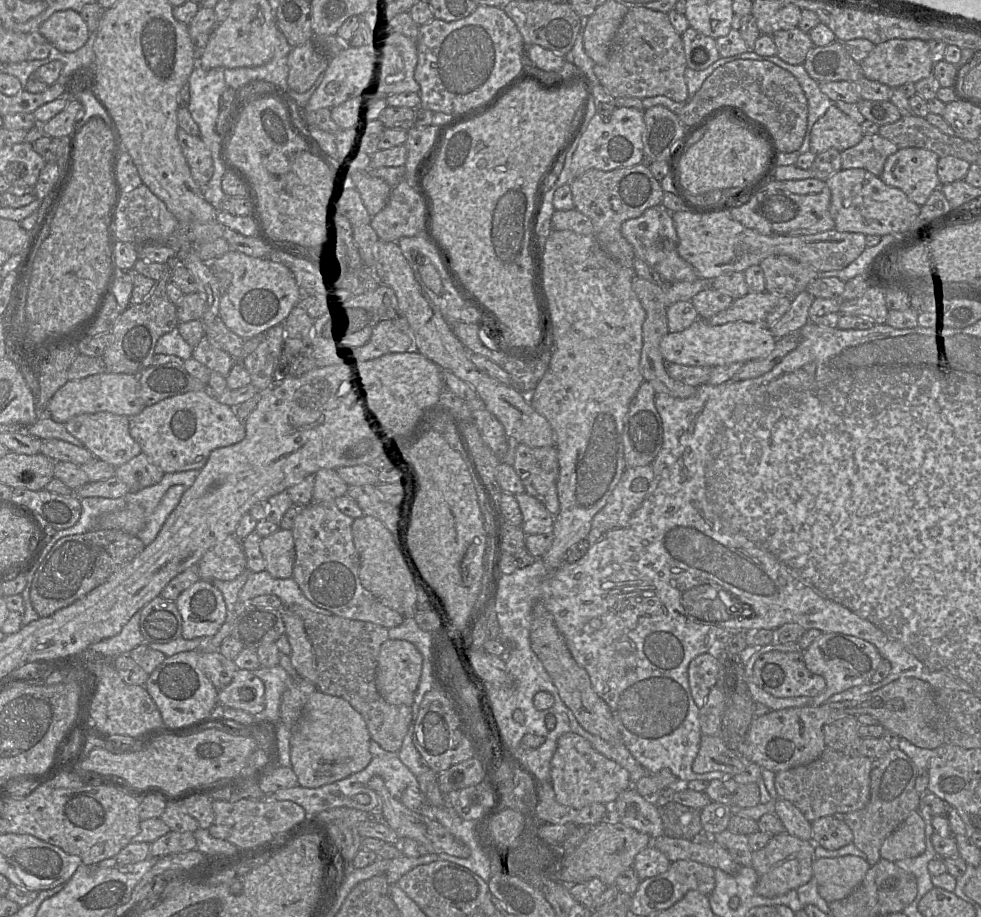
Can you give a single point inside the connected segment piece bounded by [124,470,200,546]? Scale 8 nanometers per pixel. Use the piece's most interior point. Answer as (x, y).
(159, 500)

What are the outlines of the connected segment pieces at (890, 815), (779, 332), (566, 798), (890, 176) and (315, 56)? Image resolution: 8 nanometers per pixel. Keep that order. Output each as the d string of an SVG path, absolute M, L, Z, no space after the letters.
M890 749L872 761L870 771L870 797L864 808L848 812L844 821L853 833L853 844L866 854L870 866L880 859L884 840L913 812L917 811L921 795L915 790L918 769L913 760L900 749Z
M803 291L792 298L788 311L769 329L776 339L797 332L809 320L809 309L815 297Z
M566 732L558 738L550 772L557 802L573 808L599 802L608 809L623 790L631 787L626 769L595 750L589 741L574 732Z
M900 148L887 158L880 178L923 206L931 193L940 187L938 159L939 156L928 149Z
M313 38L293 47L287 57L289 88L297 93L306 92L318 75L325 72L331 58L315 47Z

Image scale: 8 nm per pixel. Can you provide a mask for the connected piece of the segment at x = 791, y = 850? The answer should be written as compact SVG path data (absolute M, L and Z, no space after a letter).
M786 831L773 835L763 848L752 853L752 868L758 875L756 893L766 898L774 898L796 890L810 881L813 877L814 848L813 841L802 840Z

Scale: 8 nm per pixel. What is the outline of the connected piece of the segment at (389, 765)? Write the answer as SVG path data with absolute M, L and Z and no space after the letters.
M370 740L369 752L371 761L362 771L349 776L353 777L352 784L361 784L361 794L370 797L369 804L356 804L356 809L371 815L371 818L381 819L381 800L378 795L368 788L368 783L373 776L383 779L384 785L390 794L400 800L407 788L418 788L419 783L414 774L401 762L396 752L383 750L378 743Z

